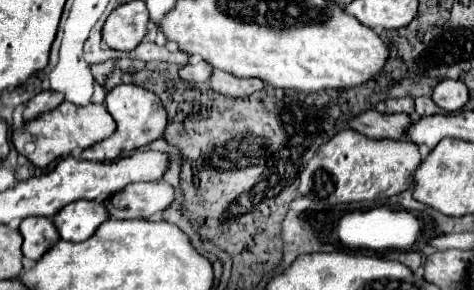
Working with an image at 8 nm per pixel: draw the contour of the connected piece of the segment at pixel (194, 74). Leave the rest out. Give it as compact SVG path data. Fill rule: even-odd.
M199 60L197 64L187 64L187 66L183 66L181 70L179 70L179 76L183 78L183 80L187 80L187 82L207 82L207 78L211 76L211 66L207 64L207 62L203 62L203 60Z

